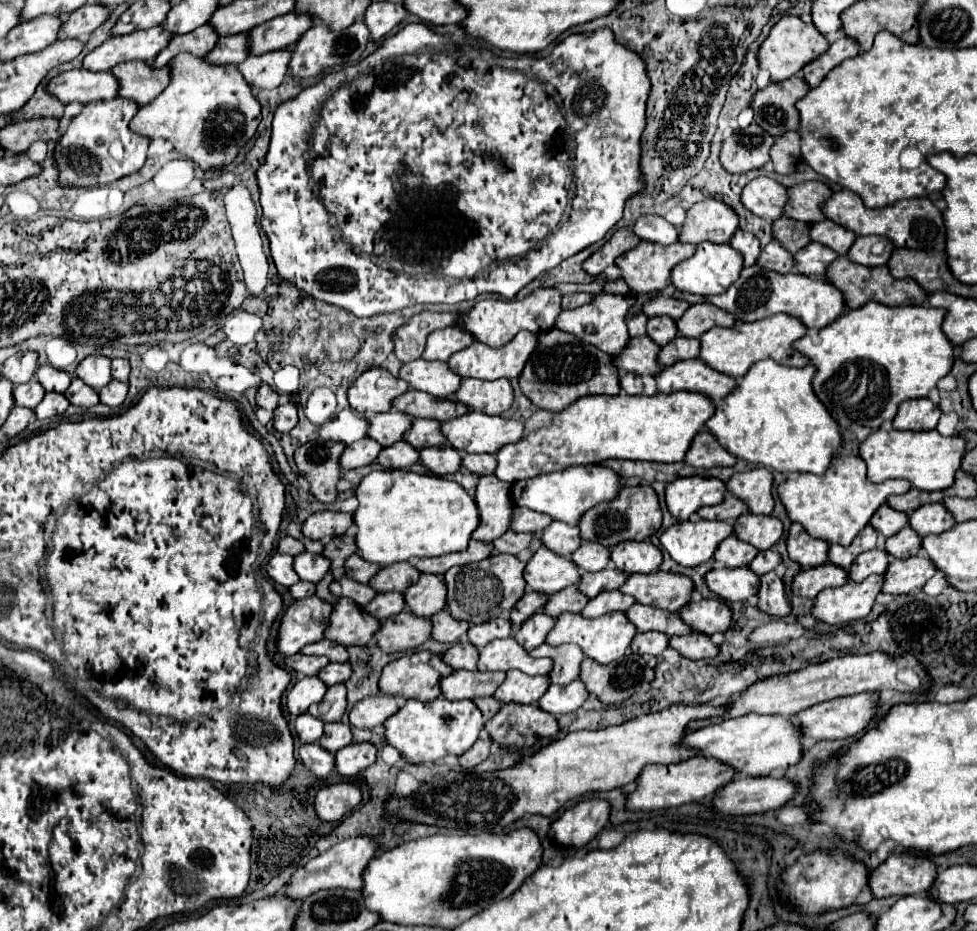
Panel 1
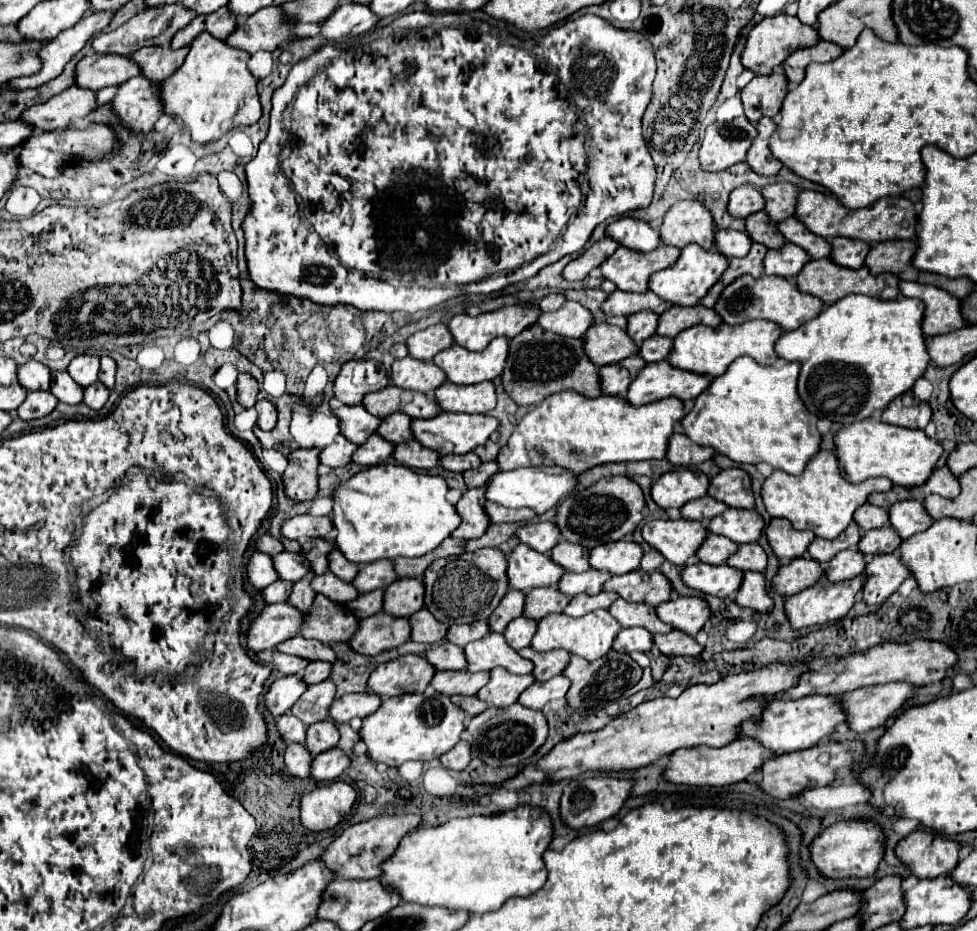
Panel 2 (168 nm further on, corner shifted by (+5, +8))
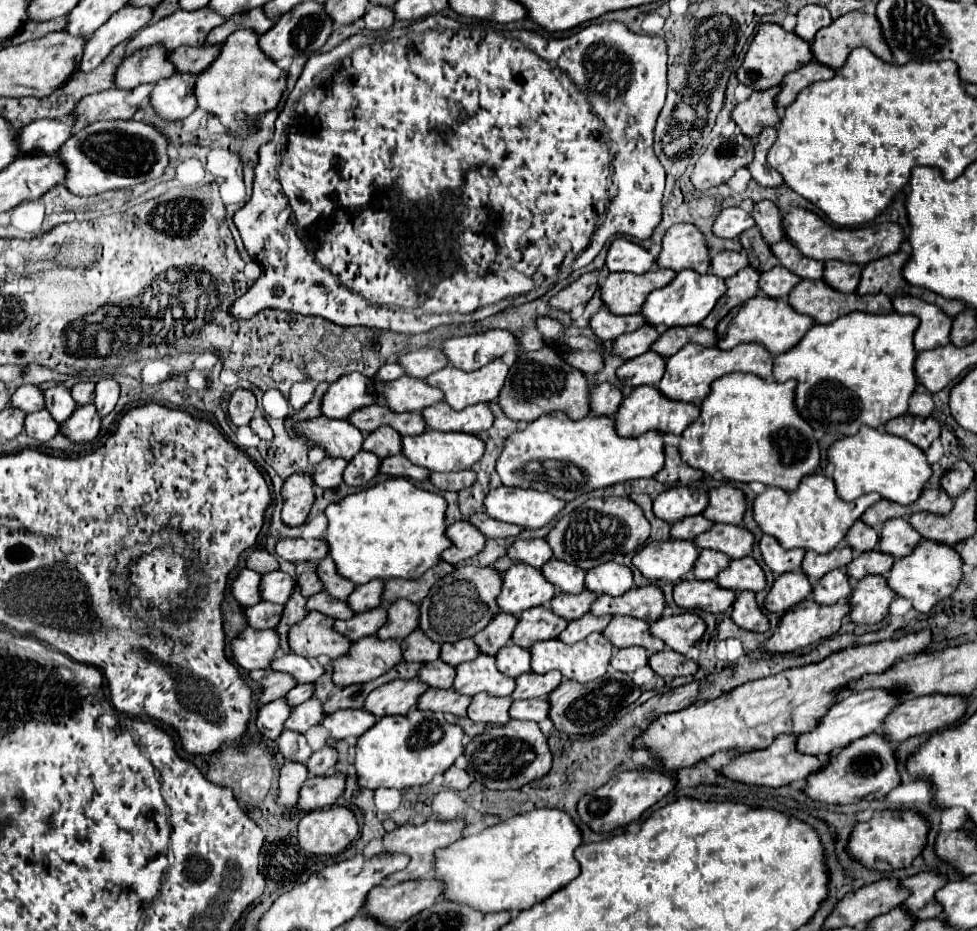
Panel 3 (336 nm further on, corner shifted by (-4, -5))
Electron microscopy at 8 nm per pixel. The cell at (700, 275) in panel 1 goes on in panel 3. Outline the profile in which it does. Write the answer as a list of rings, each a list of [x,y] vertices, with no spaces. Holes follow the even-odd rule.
[[[680,271],[672,283],[668,283],[662,289],[656,289],[648,295],[642,315],[648,325],[666,325],[666,327],[688,327],[688,325],[700,325],[702,319],[714,309],[716,301],[720,299],[722,291],[726,291],[724,279],[718,279],[716,275],[712,277],[710,273],[698,275],[696,271]]]

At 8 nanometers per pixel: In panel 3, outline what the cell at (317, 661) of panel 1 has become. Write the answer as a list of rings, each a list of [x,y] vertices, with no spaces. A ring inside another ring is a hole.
[[[252,671],[250,673],[250,679],[258,681],[262,691],[256,699],[256,705],[264,705],[264,703],[270,703],[270,701],[276,701],[280,697],[286,695],[286,691],[290,691],[294,685],[294,681],[290,679],[290,675],[286,673],[276,673],[276,671]]]

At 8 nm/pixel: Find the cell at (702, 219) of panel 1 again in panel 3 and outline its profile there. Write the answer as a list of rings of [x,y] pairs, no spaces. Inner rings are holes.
[[[688,223],[670,227],[662,239],[662,251],[656,259],[656,265],[676,273],[684,269],[694,269],[702,275],[708,273],[710,253],[706,251],[700,231]]]

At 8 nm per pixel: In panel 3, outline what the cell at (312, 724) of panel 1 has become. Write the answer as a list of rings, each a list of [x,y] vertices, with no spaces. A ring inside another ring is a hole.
[[[282,731],[282,735],[278,737],[278,749],[284,755],[284,759],[288,761],[298,761],[298,763],[306,763],[312,755],[312,749],[306,741],[306,737],[302,733],[294,733],[294,731]]]

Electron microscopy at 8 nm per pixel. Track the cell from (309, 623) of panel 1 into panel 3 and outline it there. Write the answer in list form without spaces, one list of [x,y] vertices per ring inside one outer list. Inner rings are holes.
[[[250,627],[242,629],[236,639],[232,639],[232,659],[240,669],[268,669],[278,649],[276,631],[250,631]]]

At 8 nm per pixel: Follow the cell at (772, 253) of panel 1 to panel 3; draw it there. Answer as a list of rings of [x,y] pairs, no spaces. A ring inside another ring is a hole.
[[[746,267],[742,271],[738,271],[734,277],[728,277],[726,279],[726,293],[718,299],[714,311],[700,323],[702,327],[706,329],[714,329],[718,325],[718,321],[728,313],[732,311],[734,307],[746,303],[746,299],[752,299],[754,295],[758,295],[758,271],[754,271],[752,267]]]

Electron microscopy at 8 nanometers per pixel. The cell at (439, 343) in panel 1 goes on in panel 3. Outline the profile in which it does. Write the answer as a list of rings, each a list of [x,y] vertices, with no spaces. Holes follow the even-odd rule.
[[[424,347],[398,357],[398,363],[408,377],[426,379],[428,375],[446,367],[446,355],[442,355],[442,351],[436,347]]]

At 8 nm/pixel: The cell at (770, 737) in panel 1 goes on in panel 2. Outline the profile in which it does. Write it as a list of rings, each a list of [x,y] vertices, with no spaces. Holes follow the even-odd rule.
[[[805,696],[799,700],[773,700],[765,706],[761,712],[761,718],[745,720],[739,726],[741,738],[753,738],[767,750],[779,754],[789,754],[797,750],[807,750],[817,746],[821,740],[825,740],[837,724],[843,722],[843,710],[839,706],[839,700],[831,696]]]

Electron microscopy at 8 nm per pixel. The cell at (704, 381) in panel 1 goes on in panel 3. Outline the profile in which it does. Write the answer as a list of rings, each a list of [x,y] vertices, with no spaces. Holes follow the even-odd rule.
[[[642,385],[634,389],[622,403],[618,413],[614,415],[616,433],[620,437],[640,437],[646,431],[658,431],[658,433],[672,433],[680,435],[694,419],[698,419],[698,405],[694,403],[670,403],[670,399],[662,399],[658,391],[650,385]]]

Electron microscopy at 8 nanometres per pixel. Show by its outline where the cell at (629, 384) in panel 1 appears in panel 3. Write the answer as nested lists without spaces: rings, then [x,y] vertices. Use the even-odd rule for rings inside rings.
[[[602,383],[590,389],[590,413],[592,415],[614,417],[614,411],[618,411],[620,403],[622,403],[622,393],[616,385]]]

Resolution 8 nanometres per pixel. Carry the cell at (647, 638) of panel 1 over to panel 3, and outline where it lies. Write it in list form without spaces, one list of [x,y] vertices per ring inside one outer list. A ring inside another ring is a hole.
[[[642,647],[618,649],[614,659],[610,661],[610,665],[622,673],[632,673],[632,671],[644,667],[646,663],[648,663],[648,655],[646,655],[646,651],[642,651]]]

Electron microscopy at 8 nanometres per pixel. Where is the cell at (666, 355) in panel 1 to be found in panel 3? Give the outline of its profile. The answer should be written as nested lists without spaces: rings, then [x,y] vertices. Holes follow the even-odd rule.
[[[644,353],[638,359],[630,359],[626,361],[622,367],[616,369],[616,377],[624,383],[628,383],[630,387],[640,387],[640,385],[654,385],[658,383],[658,379],[662,379],[662,367],[666,367],[664,357],[660,357],[658,353]]]

